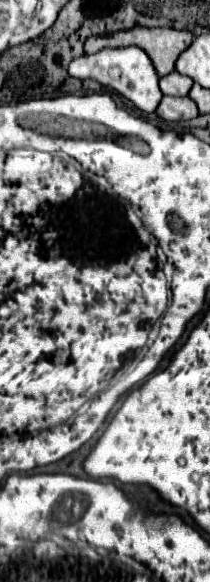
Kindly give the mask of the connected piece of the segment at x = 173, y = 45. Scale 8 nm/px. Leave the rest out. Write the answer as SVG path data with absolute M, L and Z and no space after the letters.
M134 27L128 31L116 31L112 35L90 37L84 45L86 53L96 53L104 47L128 47L136 45L148 53L152 65L160 77L174 71L174 63L178 55L188 49L194 35L190 31L178 29L148 29L148 27Z

